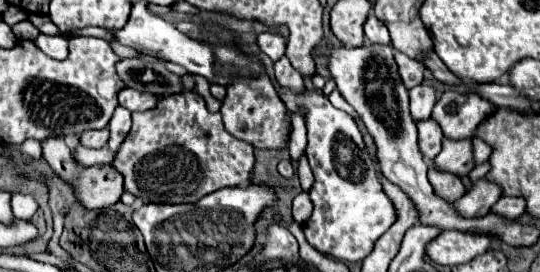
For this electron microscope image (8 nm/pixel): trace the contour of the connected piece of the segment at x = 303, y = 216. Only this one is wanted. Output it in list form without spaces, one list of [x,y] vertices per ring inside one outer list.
[[[301,192],[299,196],[295,196],[295,200],[293,200],[293,218],[295,218],[295,222],[297,224],[307,222],[309,216],[311,216],[311,212],[313,212],[313,204],[311,204],[309,194]]]

